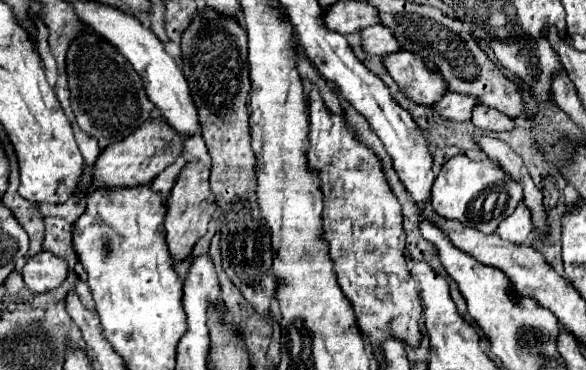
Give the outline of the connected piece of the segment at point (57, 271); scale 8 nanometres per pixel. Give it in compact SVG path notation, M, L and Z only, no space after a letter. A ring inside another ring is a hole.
M40 252L26 260L22 268L24 284L34 292L48 292L58 288L68 276L68 264L64 258L52 252Z

